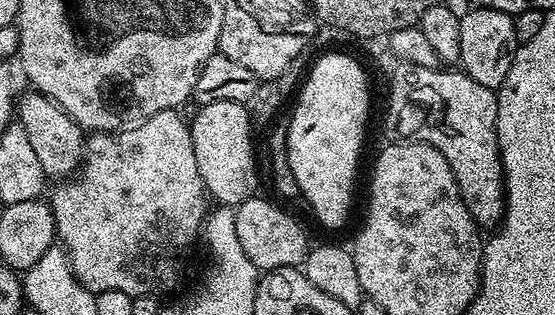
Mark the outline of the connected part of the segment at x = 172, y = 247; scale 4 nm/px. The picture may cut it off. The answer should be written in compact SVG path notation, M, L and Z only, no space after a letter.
M177 110L161 111L152 117L148 117L142 123L135 127L128 127L124 131L111 131L109 133L94 133L85 140L84 150L82 153L82 166L80 170L53 184L52 190L48 195L48 202L52 209L54 218L54 229L56 239L61 246L66 249L66 256L70 258L70 267L74 270L78 283L84 285L89 291L95 293L100 291L119 291L129 295L157 295L165 296L165 291L170 291L178 283L178 274L182 271L182 254L185 253L186 247L194 243L194 238L199 238L203 230L206 217L208 214L208 196L206 187L202 184L200 169L196 169L196 153L192 149L192 137L190 136L189 122L178 116Z

